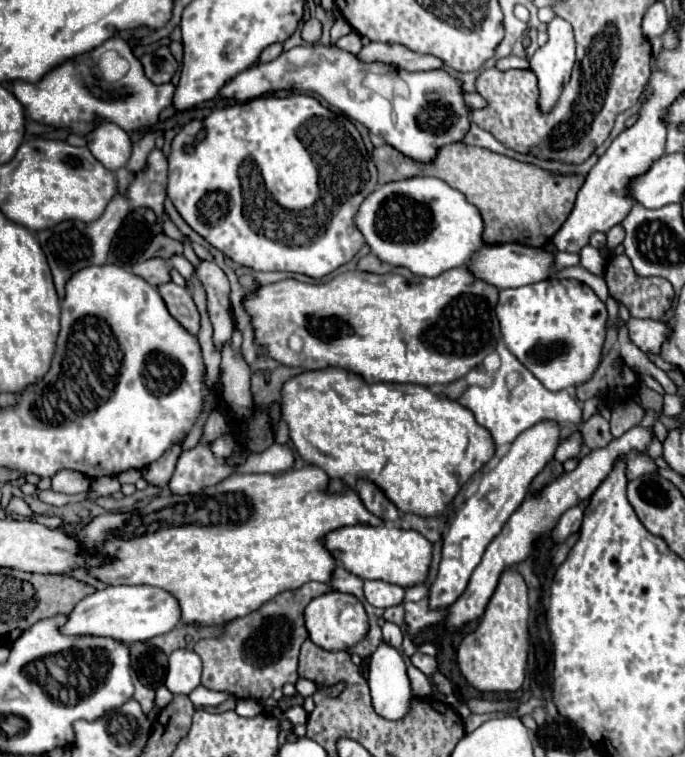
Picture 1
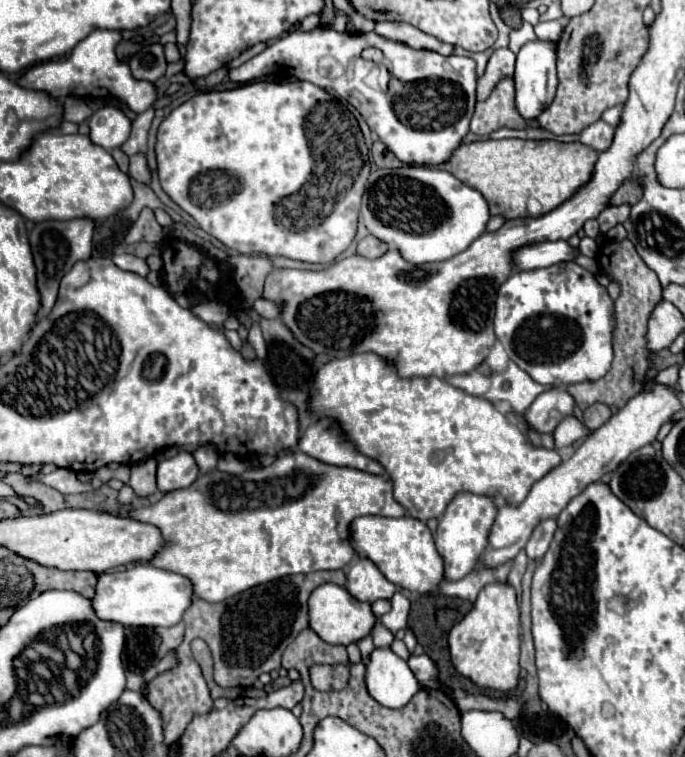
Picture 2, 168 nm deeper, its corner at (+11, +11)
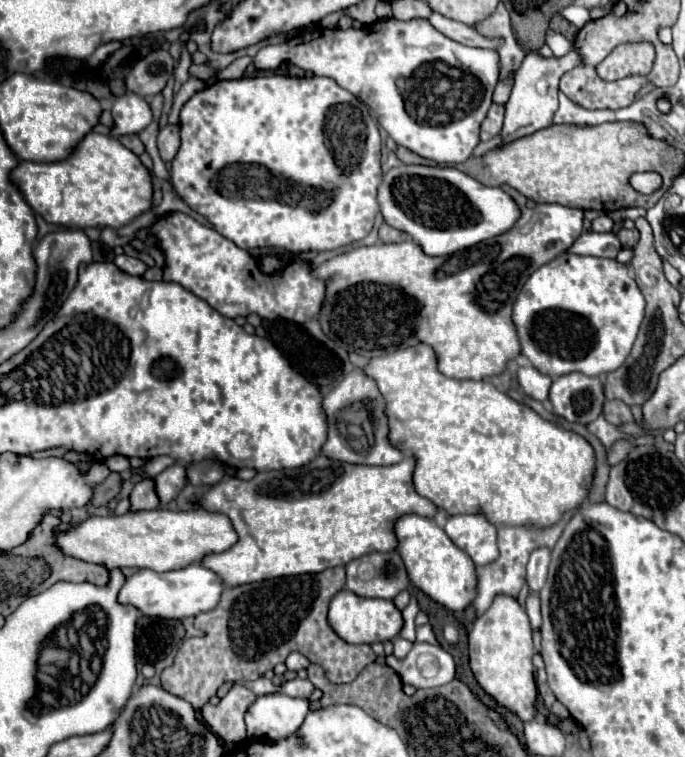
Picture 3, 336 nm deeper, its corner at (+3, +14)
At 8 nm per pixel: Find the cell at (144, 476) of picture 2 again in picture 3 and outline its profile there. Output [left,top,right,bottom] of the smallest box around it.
[130,476,160,510]

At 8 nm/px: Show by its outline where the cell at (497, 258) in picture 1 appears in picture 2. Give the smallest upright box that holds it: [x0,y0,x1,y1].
[514,241,580,271]

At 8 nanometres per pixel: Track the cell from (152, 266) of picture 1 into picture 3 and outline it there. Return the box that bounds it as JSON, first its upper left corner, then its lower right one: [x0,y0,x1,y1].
[114,254,148,276]

